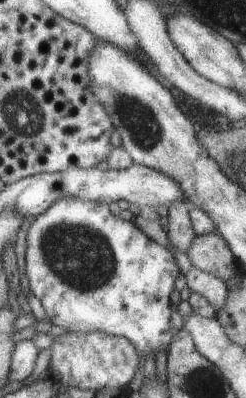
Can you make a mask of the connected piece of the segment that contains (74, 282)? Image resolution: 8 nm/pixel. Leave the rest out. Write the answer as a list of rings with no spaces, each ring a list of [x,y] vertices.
[[[60,197],[52,201],[50,207],[37,214],[28,226],[25,263],[29,291],[40,301],[51,324],[66,332],[100,331],[124,337],[144,357],[151,350],[154,355],[162,351],[169,355],[172,335],[176,333],[170,324],[172,303],[169,295],[180,270],[168,247],[148,239],[133,222],[114,216],[108,204],[74,197]]]

